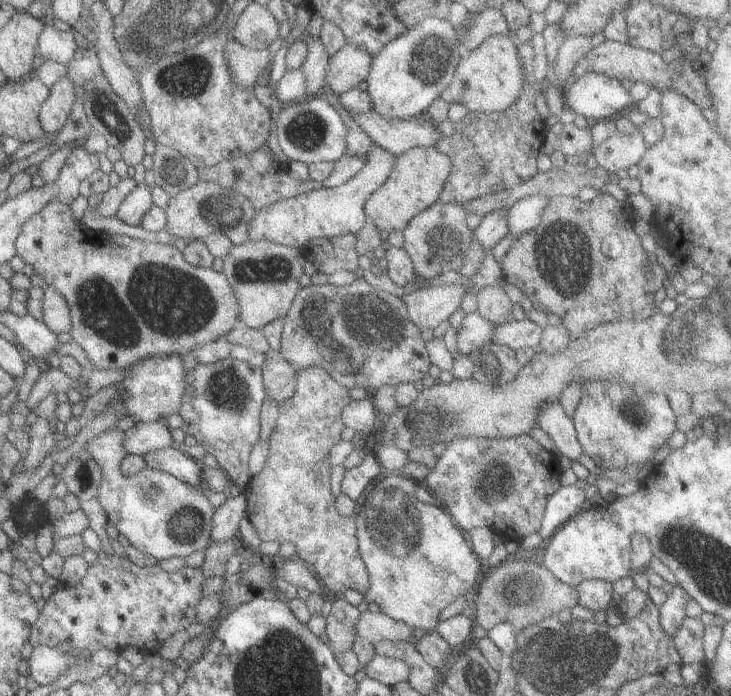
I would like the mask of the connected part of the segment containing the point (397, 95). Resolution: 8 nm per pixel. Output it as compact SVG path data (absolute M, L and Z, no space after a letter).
M428 16L410 26L401 36L372 56L365 78L366 91L371 110L389 120L407 120L424 116L426 108L440 96L451 82L451 77L460 59L462 50L455 42L455 30L447 19Z

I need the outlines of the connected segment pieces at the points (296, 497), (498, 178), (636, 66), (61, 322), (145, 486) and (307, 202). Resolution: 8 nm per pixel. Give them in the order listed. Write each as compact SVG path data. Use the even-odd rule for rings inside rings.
M306 366L296 371L294 376L294 391L289 398L286 398L283 402L279 403L277 408L277 418L269 438L266 440L269 444L269 454L267 454L267 460L265 464L260 467L253 475L250 475L246 480L246 491L244 492L246 498L245 517L251 523L251 526L255 529L260 541L272 541L284 543L288 542L295 547L295 558L301 559L314 573L314 575L321 580L322 584L329 590L343 594L347 589L353 589L358 593L363 594L367 590L368 586L368 572L365 570L365 565L360 559L359 552L356 545L356 526L354 522L354 515L341 516L334 505L334 496L330 491L330 464L326 461L327 453L334 444L340 441L339 433L343 430L343 422L341 422L341 410L345 408L351 402L352 399L349 396L348 388L341 386L338 382L335 382L333 378L329 376L320 366Z
M527 41L516 45L516 49L523 69L523 84L511 106L492 113L468 111L461 120L453 122L450 136L442 136L435 142L434 147L451 161L451 170L438 194L438 201L443 204L463 205L481 195L513 188L538 173L535 157L547 130L533 102L541 92L533 88L532 44Z
M604 39L599 45L591 47L571 70L571 79L580 77L587 73L601 73L609 78L616 78L618 81L627 78L629 82L643 82L650 88L655 88L659 92L663 90L673 90L681 96L687 97L695 106L707 108L709 106L709 94L705 90L705 84L701 76L693 72L693 66L689 62L676 62L667 64L658 53L629 46L627 43Z
M43 286L42 315L40 320L54 333L68 332L70 329L69 309L65 299L51 286Z
M112 427L91 435L83 444L101 471L97 500L106 520L133 548L157 561L171 557L184 559L195 550L203 551L210 543L210 518L215 507L210 494L205 489L197 490L170 474L149 467L129 476L121 474L119 463L126 455L121 438L123 431Z
M373 144L365 155L363 166L349 180L334 187L316 188L295 196L280 198L261 210L254 210L253 218L247 228L247 239L269 240L277 244L302 250L305 242L313 238L335 237L345 233L357 232L367 218L363 212L365 199L385 182L391 172L395 156Z

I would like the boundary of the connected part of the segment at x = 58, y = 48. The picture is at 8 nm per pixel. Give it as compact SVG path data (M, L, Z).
M45 25L37 36L35 44L35 55L44 60L50 60L59 64L66 65L77 44L73 40L73 29L59 31L52 26Z

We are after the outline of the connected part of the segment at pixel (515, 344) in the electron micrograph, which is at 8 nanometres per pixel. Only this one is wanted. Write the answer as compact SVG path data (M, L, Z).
M511 319L493 328L488 338L493 344L500 344L517 350L518 348L534 348L541 338L542 329L533 321Z

